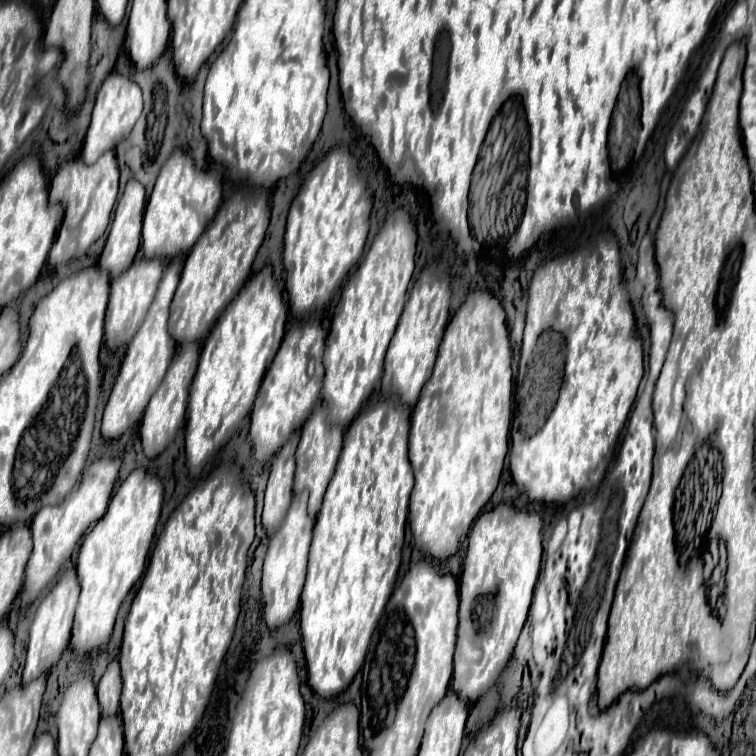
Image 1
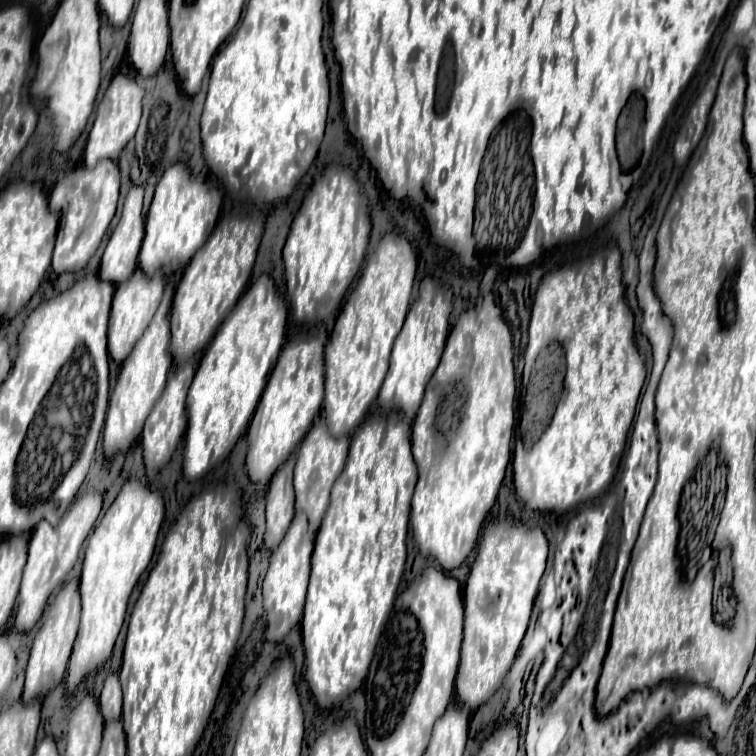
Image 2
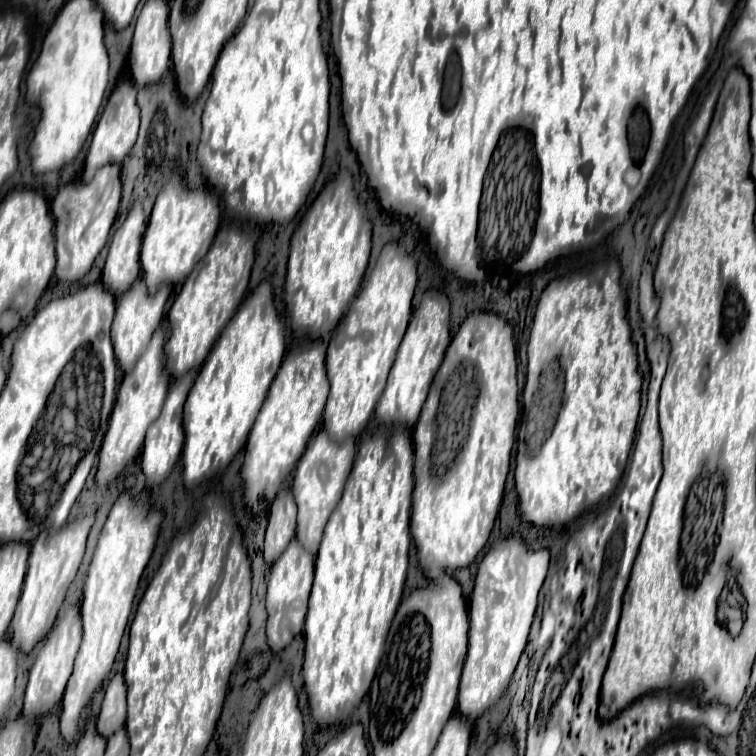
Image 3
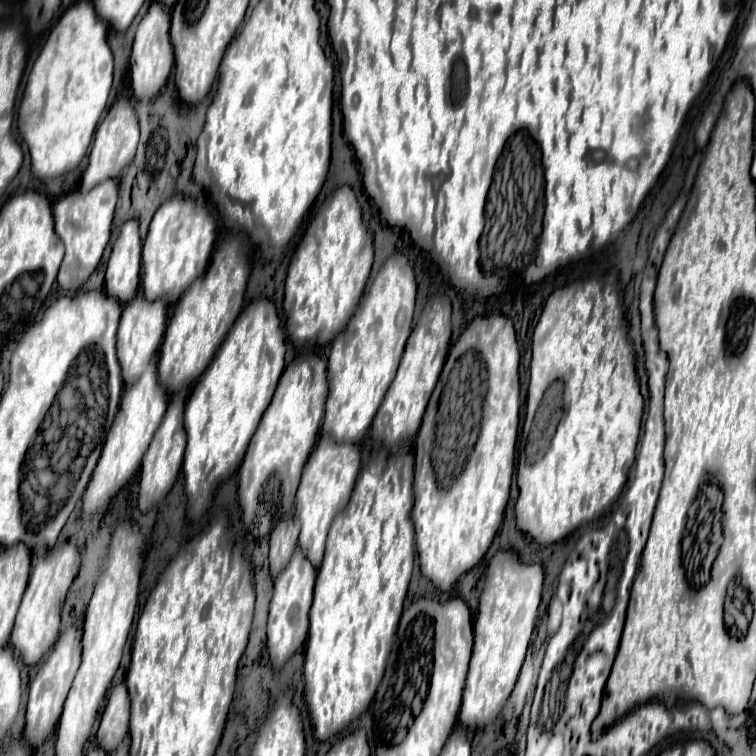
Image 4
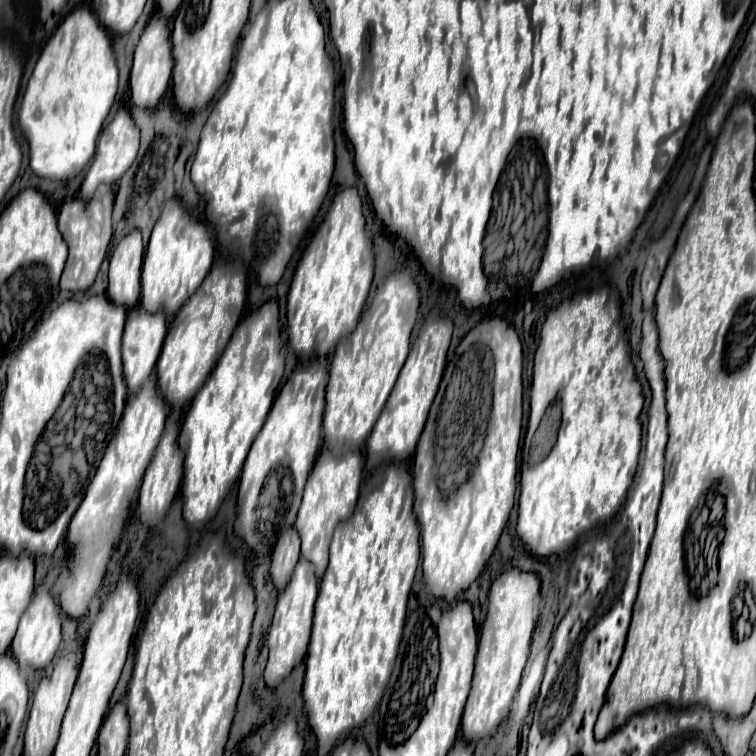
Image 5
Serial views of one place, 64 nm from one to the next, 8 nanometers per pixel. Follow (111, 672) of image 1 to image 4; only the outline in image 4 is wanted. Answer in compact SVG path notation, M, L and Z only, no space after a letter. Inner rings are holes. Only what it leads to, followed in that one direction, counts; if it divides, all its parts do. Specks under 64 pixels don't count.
M122 682L108 690L106 708L100 716L96 740L106 752L116 748L116 744L120 744L120 740L126 736L128 716L130 716L130 696L128 696L126 684Z

